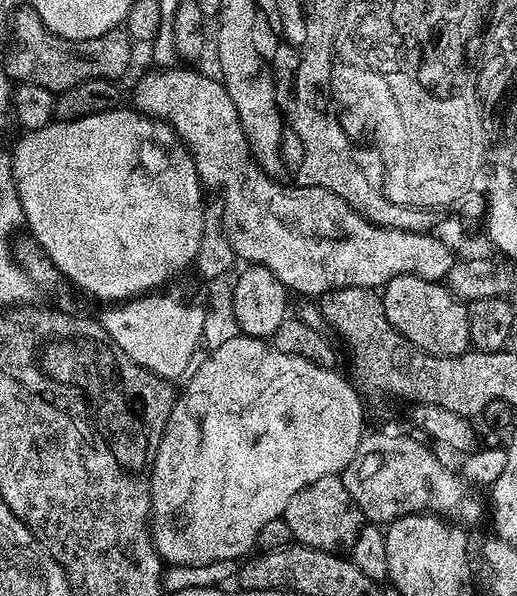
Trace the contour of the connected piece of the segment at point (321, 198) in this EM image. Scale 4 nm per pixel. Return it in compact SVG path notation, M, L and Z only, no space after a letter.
M156 69L151 75L146 75L134 87L134 103L143 115L150 116L151 119L166 124L179 140L183 139L185 150L192 156L194 170L198 173L198 178L203 184L206 183L214 191L219 191L222 194L222 219L238 234L238 239L242 243L247 243L251 247L250 255L254 259L259 259L259 264L265 267L265 270L270 271L275 277L286 287L287 292L294 293L299 291L300 294L306 295L302 297L314 297L310 295L329 296L331 291L339 291L345 287L369 287L371 289L381 289L385 287L387 281L395 279L401 275L419 274L427 276L433 274L435 278L443 278L447 272L453 271L456 265L455 262L450 262L452 249L444 245L442 239L434 233L412 233L405 232L404 229L392 229L378 227L376 224L370 223L360 213L354 212L352 208L346 204L345 199L341 199L334 191L329 191L323 187L304 187L301 185L287 185L285 182L279 181L273 175L266 174L261 167L258 166L258 161L254 157L253 151L250 150L250 142L246 139L246 130L242 127L242 121L238 116L236 105L232 101L232 97L226 91L225 83L217 78L203 75L197 70L194 71L170 71L174 69Z

